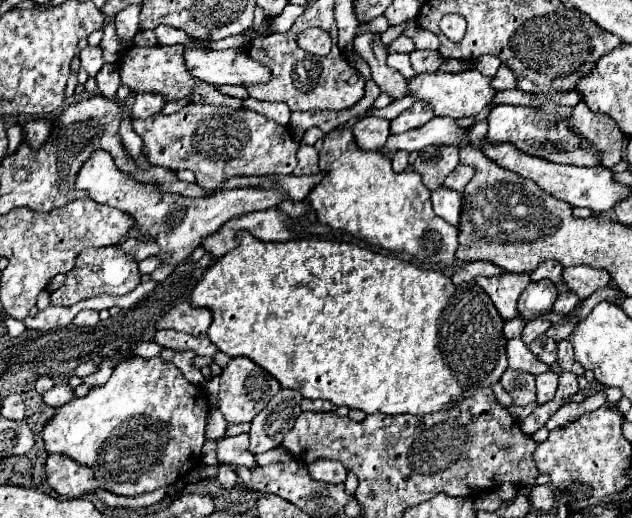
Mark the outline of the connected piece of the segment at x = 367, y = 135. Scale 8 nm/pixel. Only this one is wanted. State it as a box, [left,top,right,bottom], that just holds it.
[354,116,390,150]

